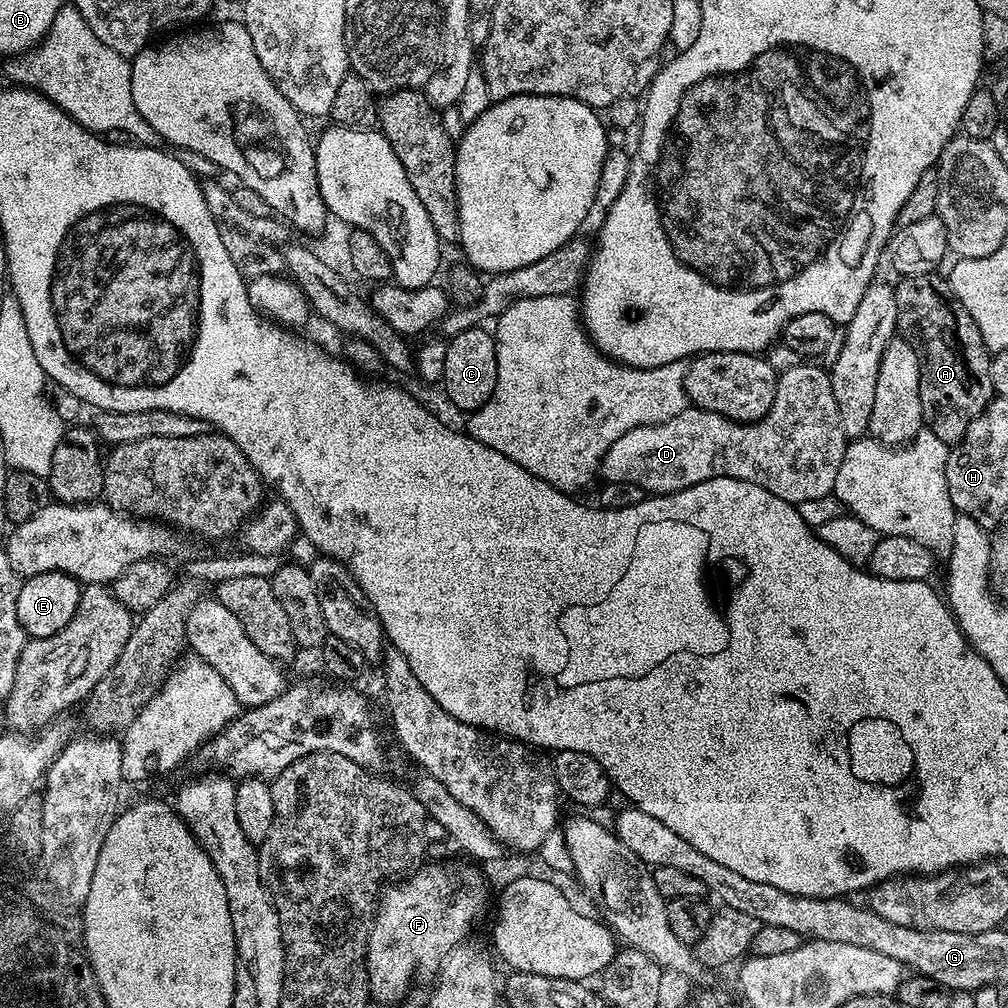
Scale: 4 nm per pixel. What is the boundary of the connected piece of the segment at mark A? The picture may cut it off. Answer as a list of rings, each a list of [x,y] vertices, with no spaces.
[[[921,270],[916,275],[905,275],[895,281],[898,318],[896,326],[899,335],[918,354],[920,363],[920,401],[927,431],[933,432],[946,445],[957,444],[966,434],[966,426],[991,402],[994,395],[990,382],[992,356],[984,344],[982,334],[970,318],[966,306],[954,294],[943,275],[931,276],[930,271]]]

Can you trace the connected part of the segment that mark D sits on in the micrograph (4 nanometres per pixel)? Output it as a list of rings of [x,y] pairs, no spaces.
[[[802,362],[779,373],[774,406],[770,406],[768,413],[756,423],[737,424],[724,416],[689,406],[682,414],[666,422],[642,426],[622,434],[622,438],[618,438],[618,442],[606,450],[599,475],[604,476],[607,482],[630,482],[648,494],[686,490],[690,486],[698,486],[698,482],[725,476],[754,482],[762,486],[762,490],[770,490],[770,494],[778,494],[778,498],[798,505],[833,495],[834,478],[838,478],[838,466],[842,466],[849,443],[842,430],[842,418],[838,418],[838,402],[834,402],[831,375],[819,363]]]

